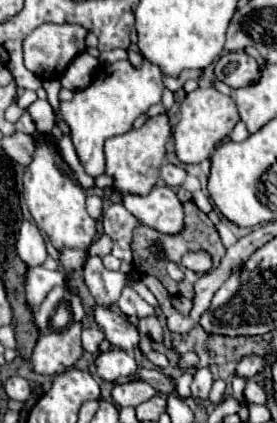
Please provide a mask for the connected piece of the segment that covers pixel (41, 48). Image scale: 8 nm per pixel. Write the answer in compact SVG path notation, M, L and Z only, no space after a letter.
M42 24L24 40L24 64L40 80L58 80L68 64L86 50L84 38L86 30L76 24Z

